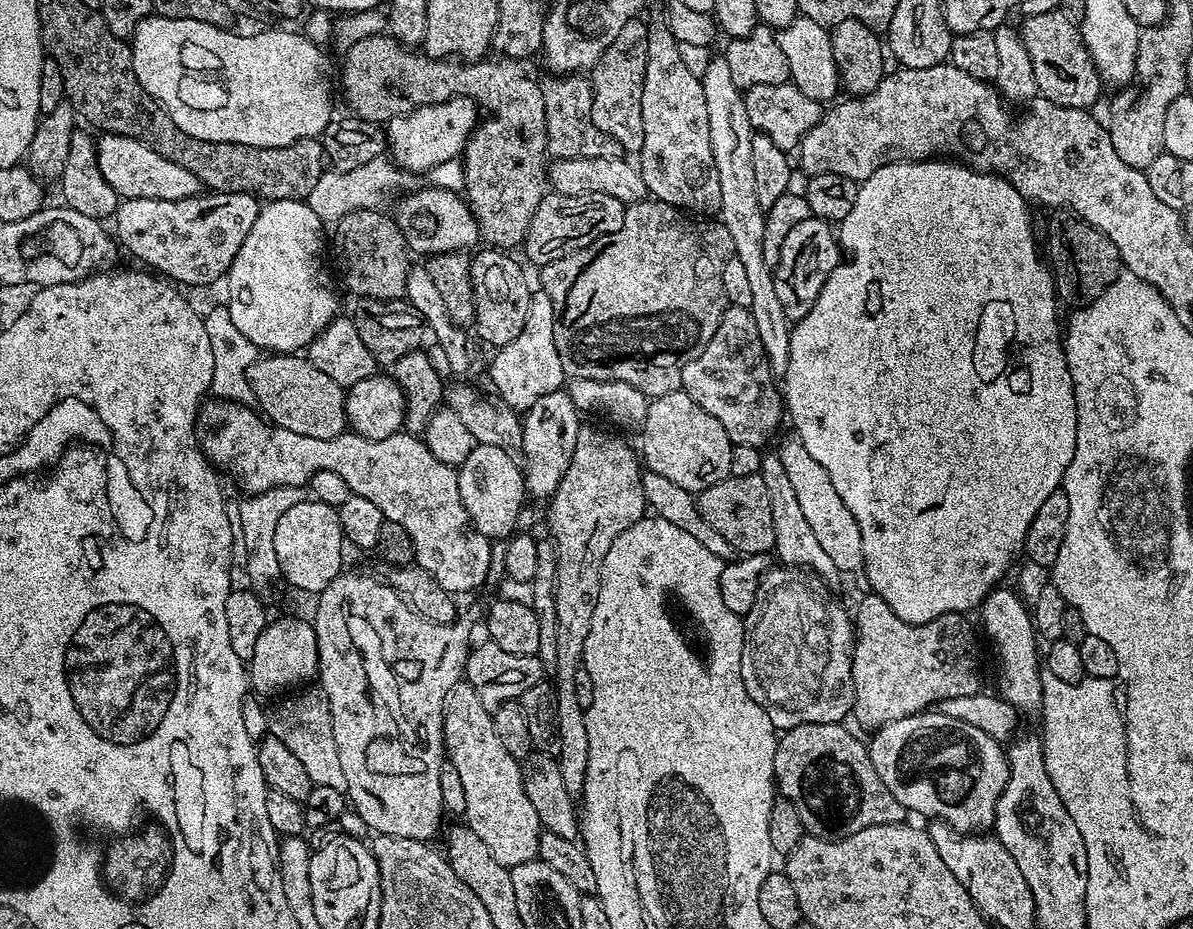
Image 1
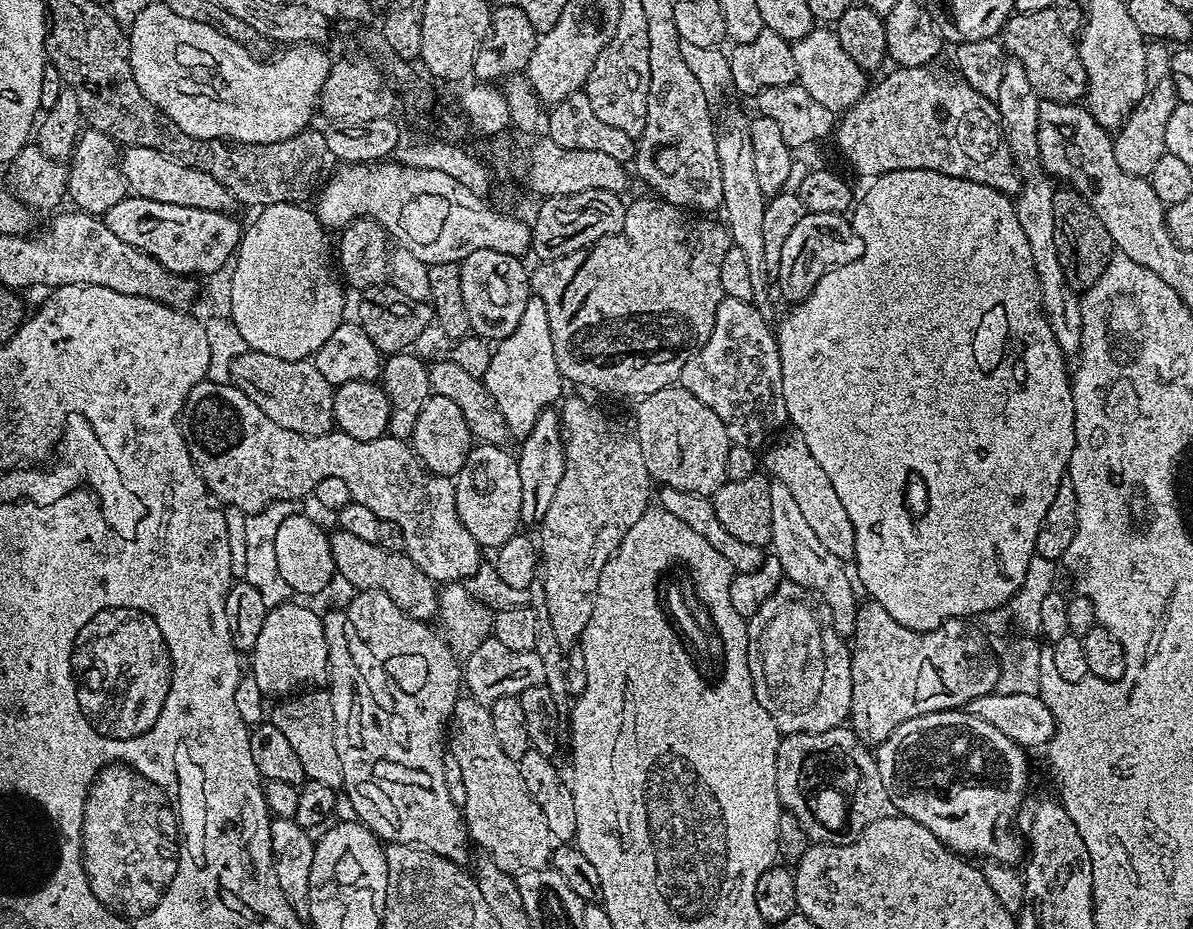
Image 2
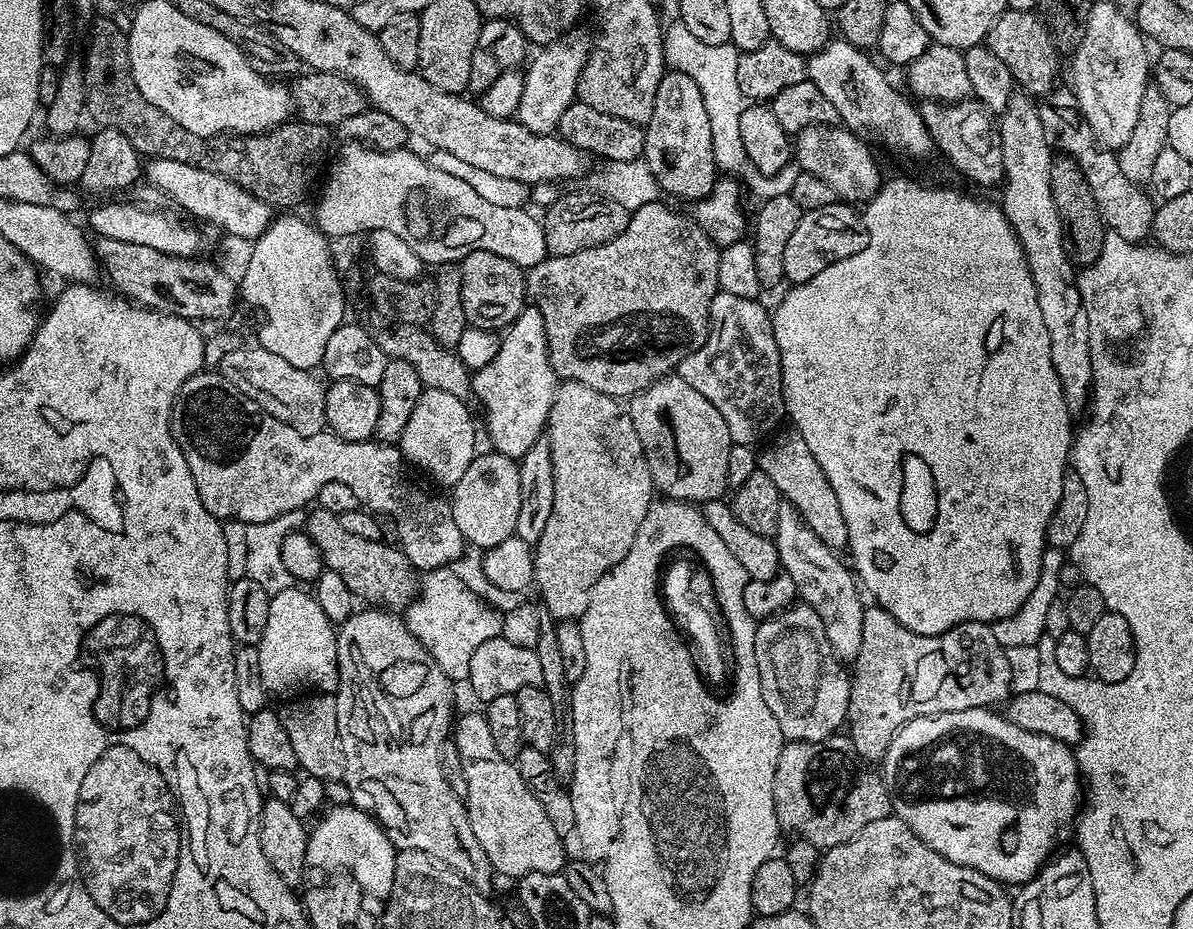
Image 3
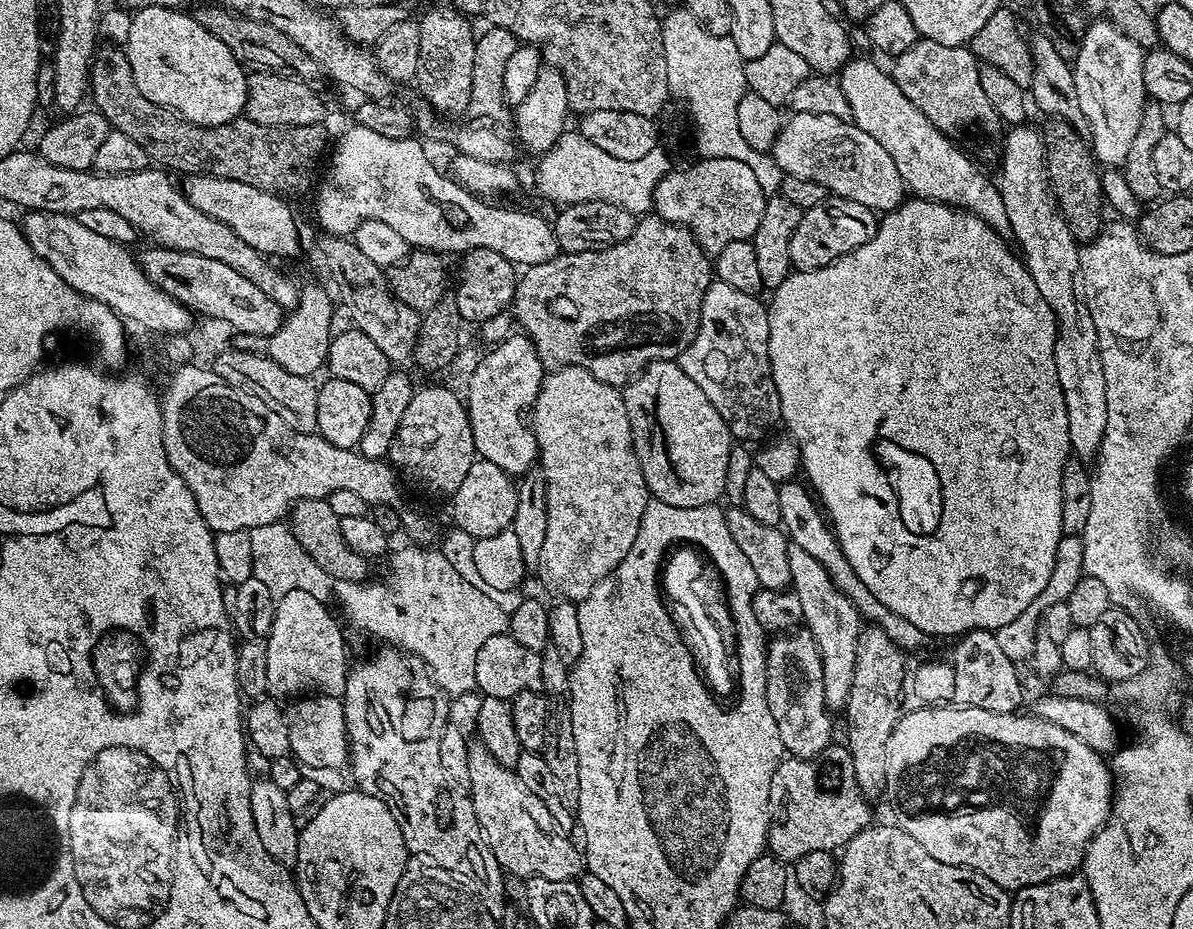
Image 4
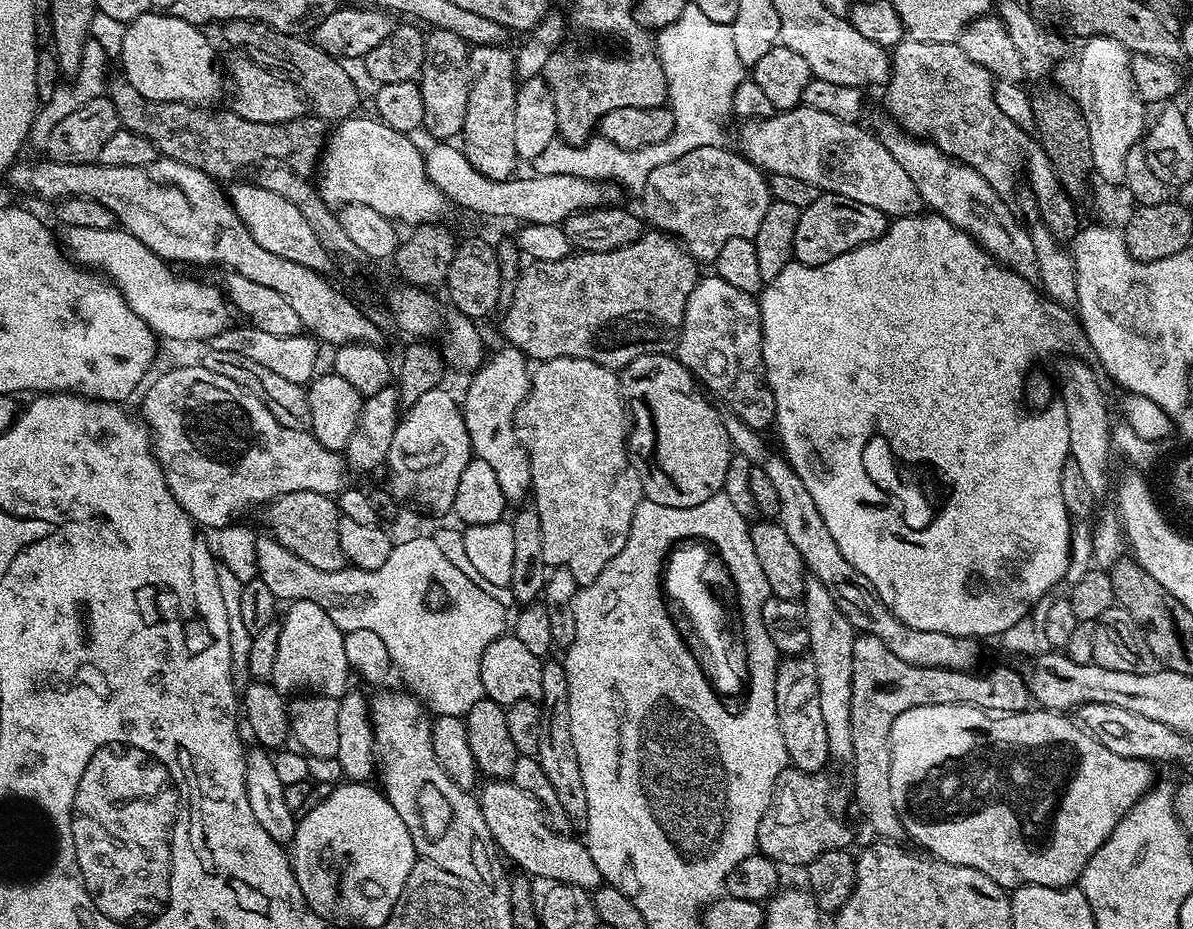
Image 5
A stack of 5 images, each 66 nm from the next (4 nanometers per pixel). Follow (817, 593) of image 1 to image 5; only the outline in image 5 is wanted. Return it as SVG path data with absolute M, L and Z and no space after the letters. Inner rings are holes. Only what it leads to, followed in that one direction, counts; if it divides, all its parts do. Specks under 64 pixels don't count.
M807 655L790 656L781 659L776 666L776 709L780 719L780 729L784 735L784 745L788 751L791 767L799 772L819 773L819 768L829 767L826 746L826 725L822 722L822 710L818 706L818 678L814 662Z

